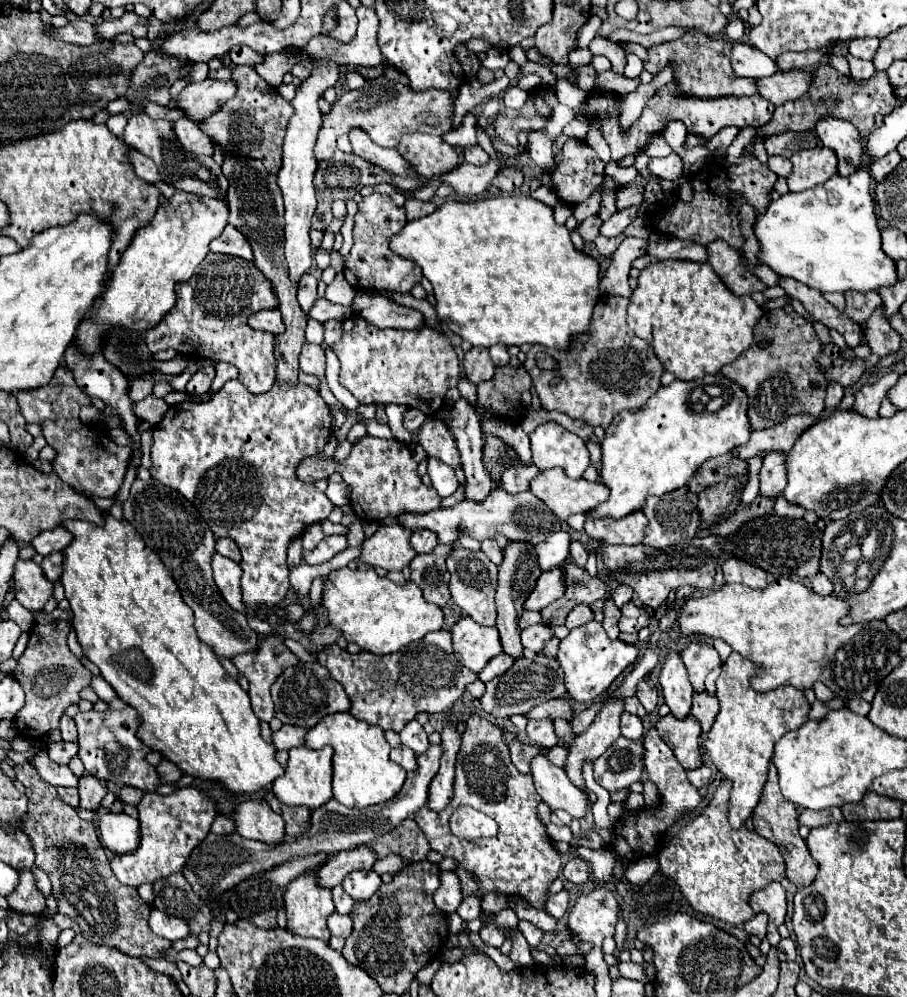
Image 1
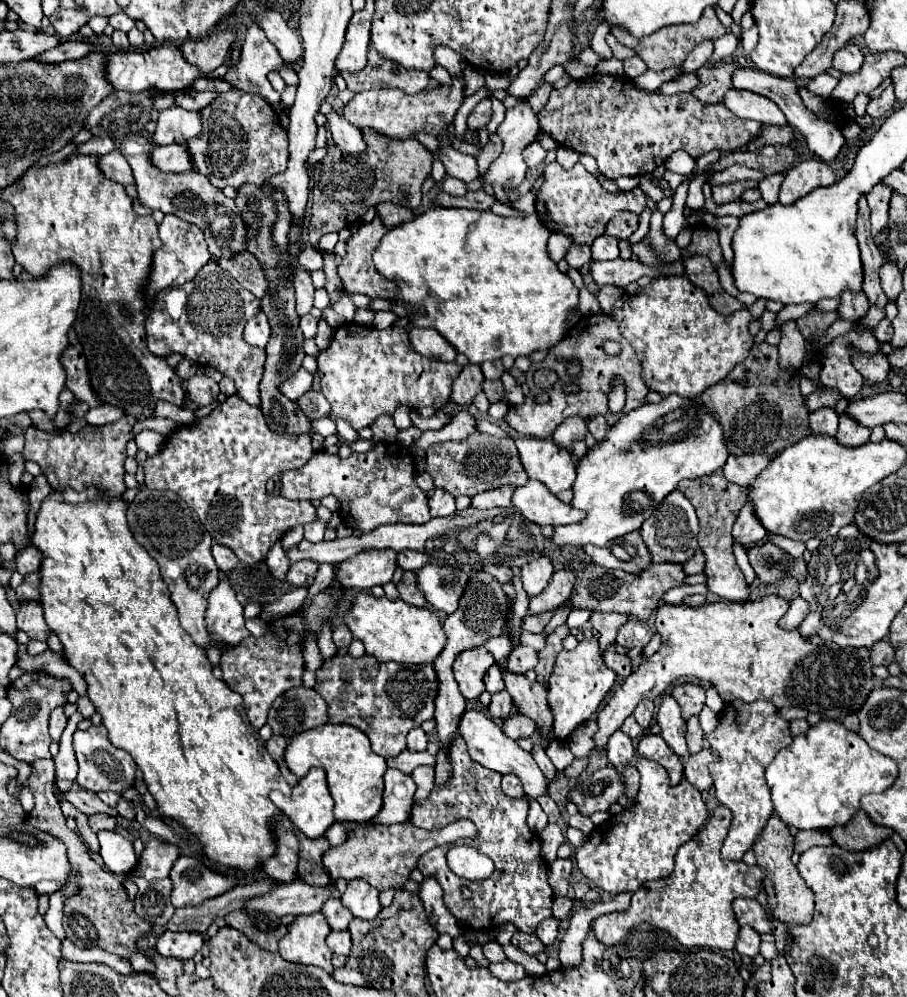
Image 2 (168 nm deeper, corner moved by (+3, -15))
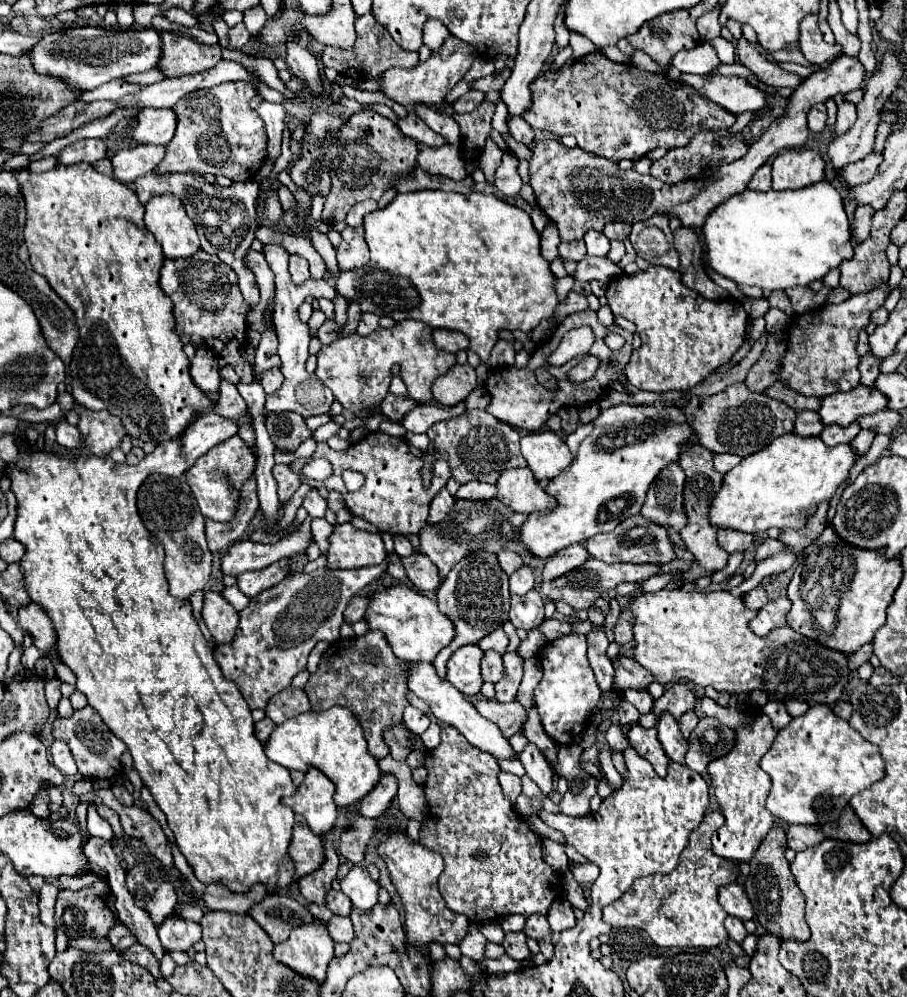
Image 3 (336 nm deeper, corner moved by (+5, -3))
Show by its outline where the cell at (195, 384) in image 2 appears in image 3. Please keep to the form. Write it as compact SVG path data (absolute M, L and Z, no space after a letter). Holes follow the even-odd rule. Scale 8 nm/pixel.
M201 345L191 361L191 377L197 383L197 387L205 393L215 393L219 389L219 365L217 355L213 349Z

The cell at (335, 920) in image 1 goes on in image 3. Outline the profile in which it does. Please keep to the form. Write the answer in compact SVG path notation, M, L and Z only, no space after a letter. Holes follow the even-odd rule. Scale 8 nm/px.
M335 915L335 917L327 923L327 929L329 929L329 935L331 935L335 941L351 943L351 939L353 939L353 923L351 923L349 917L339 917L339 915Z

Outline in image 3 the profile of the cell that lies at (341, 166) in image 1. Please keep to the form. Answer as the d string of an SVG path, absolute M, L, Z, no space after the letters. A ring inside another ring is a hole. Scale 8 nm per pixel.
M365 109L361 113L355 113L339 131L339 155L333 161L331 169L331 193L325 199L323 207L323 221L327 225L333 225L337 221L343 221L347 211L363 201L363 199L379 199L385 189L391 189L399 177L405 175L415 167L415 159L419 155L417 143L409 137L405 137L393 121L387 117Z

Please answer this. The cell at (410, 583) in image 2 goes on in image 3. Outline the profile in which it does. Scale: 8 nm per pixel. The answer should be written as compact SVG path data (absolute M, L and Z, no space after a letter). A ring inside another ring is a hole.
M389 553L389 555L387 555L387 573L389 573L393 579L401 581L401 583L407 579L405 567L403 567L401 559L399 559L395 553Z

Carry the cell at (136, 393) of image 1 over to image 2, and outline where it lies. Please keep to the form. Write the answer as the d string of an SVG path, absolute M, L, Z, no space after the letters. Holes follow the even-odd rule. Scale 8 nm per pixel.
M101 405L101 407L89 409L89 413L85 415L85 419L87 419L89 425L107 425L107 423L113 423L113 421L121 419L123 415L127 415L127 413L121 407Z

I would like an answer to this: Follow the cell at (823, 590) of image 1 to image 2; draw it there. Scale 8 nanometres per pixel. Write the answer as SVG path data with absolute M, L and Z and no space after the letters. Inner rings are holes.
M803 597L793 599L787 615L781 619L781 627L787 627L787 629L797 627L807 617L807 613L809 613L809 603Z

